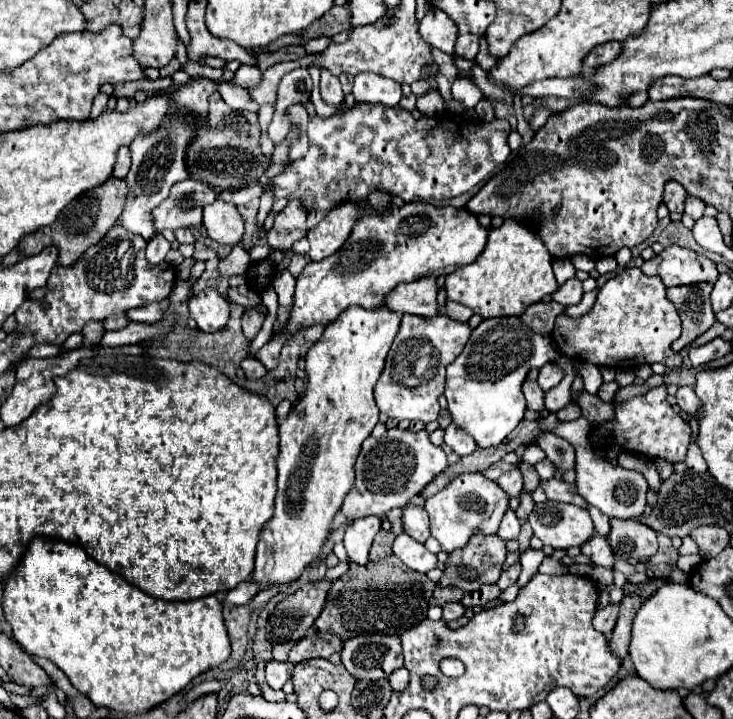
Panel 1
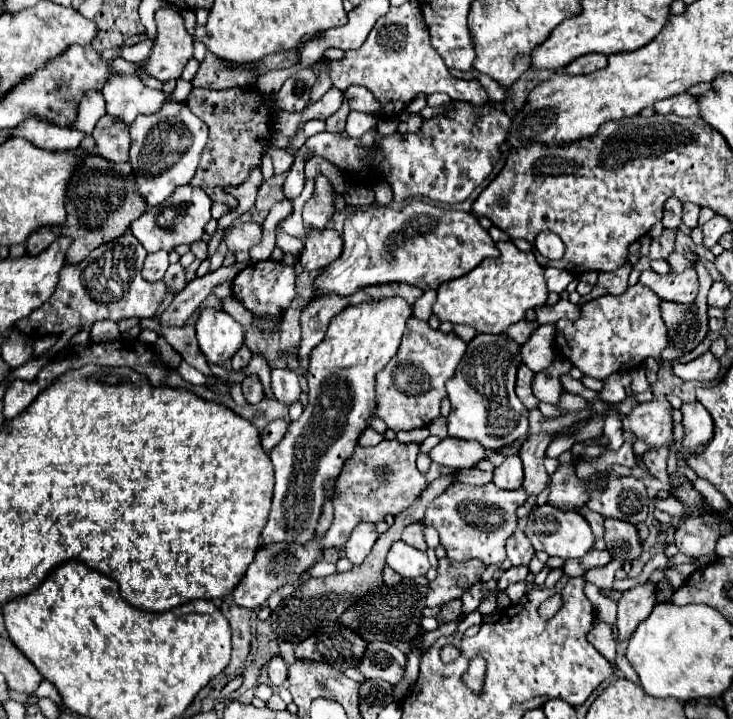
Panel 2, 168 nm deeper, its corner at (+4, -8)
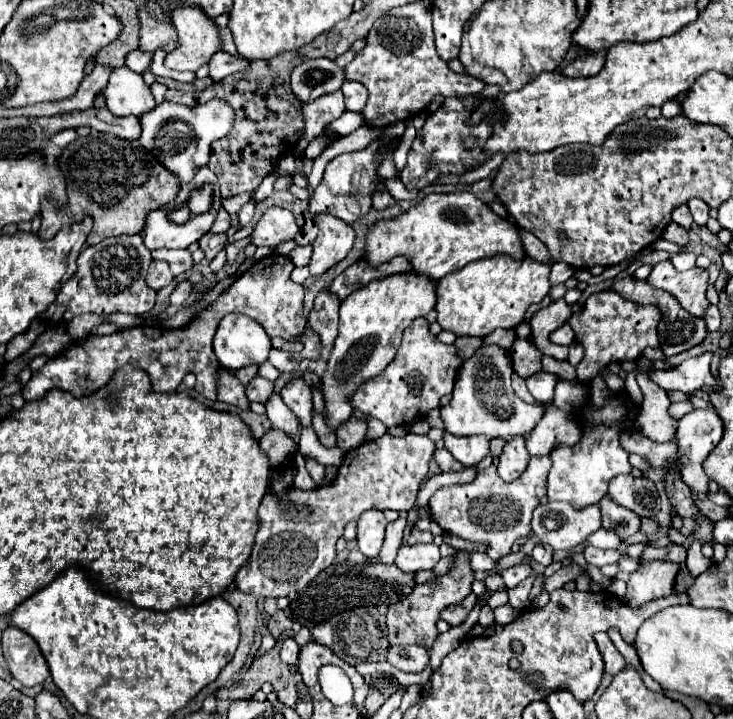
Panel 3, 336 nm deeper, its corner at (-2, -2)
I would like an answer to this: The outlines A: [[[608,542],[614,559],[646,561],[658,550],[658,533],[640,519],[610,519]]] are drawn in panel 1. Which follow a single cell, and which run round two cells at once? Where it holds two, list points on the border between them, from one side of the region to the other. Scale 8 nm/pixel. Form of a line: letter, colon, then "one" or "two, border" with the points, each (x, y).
A: one

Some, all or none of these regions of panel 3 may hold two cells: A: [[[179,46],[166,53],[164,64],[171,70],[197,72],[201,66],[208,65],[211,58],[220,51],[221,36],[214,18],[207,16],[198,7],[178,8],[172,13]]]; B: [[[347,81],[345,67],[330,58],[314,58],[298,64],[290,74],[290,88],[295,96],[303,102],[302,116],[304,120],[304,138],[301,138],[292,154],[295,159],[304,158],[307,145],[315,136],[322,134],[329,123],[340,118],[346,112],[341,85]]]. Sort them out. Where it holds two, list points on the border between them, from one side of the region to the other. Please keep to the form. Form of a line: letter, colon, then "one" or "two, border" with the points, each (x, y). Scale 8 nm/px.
A: one
B: two, border (339, 90), (323, 94), (316, 100), (303, 103)

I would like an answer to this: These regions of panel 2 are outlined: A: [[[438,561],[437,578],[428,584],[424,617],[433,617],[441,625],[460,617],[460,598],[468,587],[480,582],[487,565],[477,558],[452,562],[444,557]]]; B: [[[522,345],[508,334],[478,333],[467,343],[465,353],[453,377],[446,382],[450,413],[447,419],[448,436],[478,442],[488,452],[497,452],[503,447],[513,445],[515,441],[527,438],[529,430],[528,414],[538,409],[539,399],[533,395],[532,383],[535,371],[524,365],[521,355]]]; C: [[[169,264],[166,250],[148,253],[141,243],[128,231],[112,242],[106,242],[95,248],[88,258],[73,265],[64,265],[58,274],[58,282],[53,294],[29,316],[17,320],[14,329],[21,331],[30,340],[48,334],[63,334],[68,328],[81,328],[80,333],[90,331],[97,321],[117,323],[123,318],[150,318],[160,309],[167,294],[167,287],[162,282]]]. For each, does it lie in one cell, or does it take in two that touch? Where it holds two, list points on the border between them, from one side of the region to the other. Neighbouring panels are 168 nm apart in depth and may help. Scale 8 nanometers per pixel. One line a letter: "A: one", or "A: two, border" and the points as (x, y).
A: two, border (459, 598), (456, 597), (447, 603), (426, 607)
B: two, border (523, 365), (516, 372), (514, 391), (518, 399), (529, 411)
C: two, border (148, 253), (143, 260), (141, 275), (149, 281), (161, 281)

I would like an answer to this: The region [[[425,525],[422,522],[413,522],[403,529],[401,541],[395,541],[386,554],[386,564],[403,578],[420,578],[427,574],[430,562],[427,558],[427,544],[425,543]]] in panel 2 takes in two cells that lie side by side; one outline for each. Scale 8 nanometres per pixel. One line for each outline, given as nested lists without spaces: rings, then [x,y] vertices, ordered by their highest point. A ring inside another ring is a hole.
[[[413,522],[403,529],[401,541],[412,546],[416,550],[427,551],[427,544],[425,543],[425,525],[422,522]]]
[[[395,541],[386,554],[386,564],[403,578],[420,578],[430,568],[425,551],[416,550],[403,541]]]

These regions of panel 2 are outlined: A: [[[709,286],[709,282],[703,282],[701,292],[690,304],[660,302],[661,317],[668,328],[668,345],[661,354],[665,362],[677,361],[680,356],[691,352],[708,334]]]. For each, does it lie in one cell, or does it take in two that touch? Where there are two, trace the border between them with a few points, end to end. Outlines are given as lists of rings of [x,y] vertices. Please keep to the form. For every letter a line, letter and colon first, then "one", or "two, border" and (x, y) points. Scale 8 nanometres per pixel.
A: one

